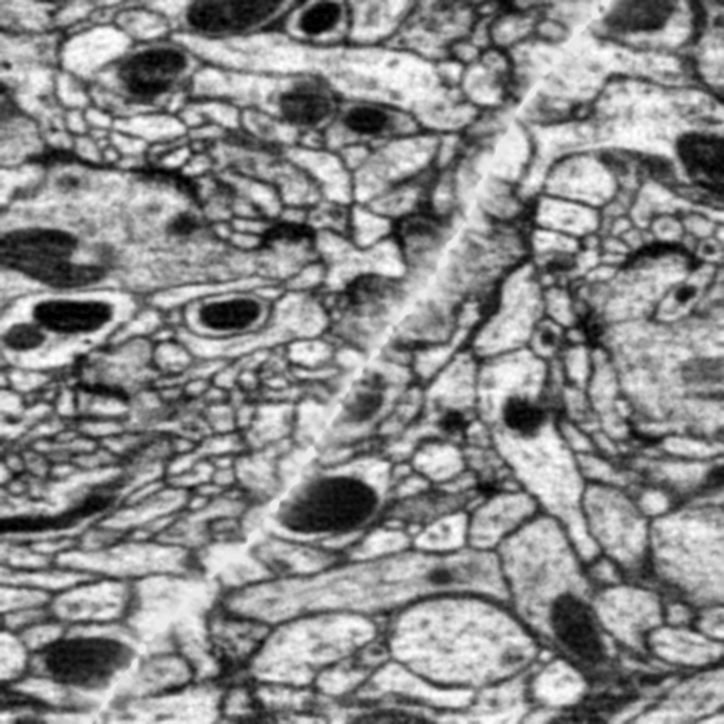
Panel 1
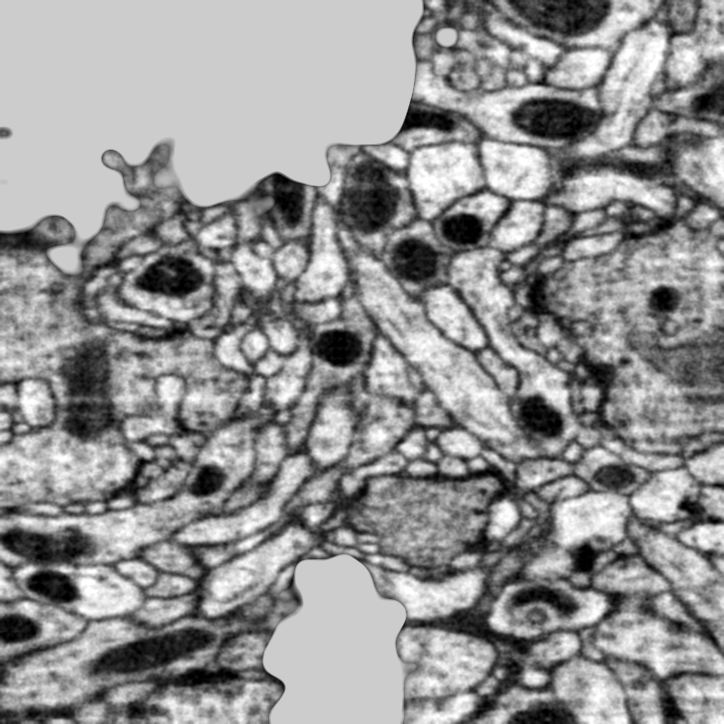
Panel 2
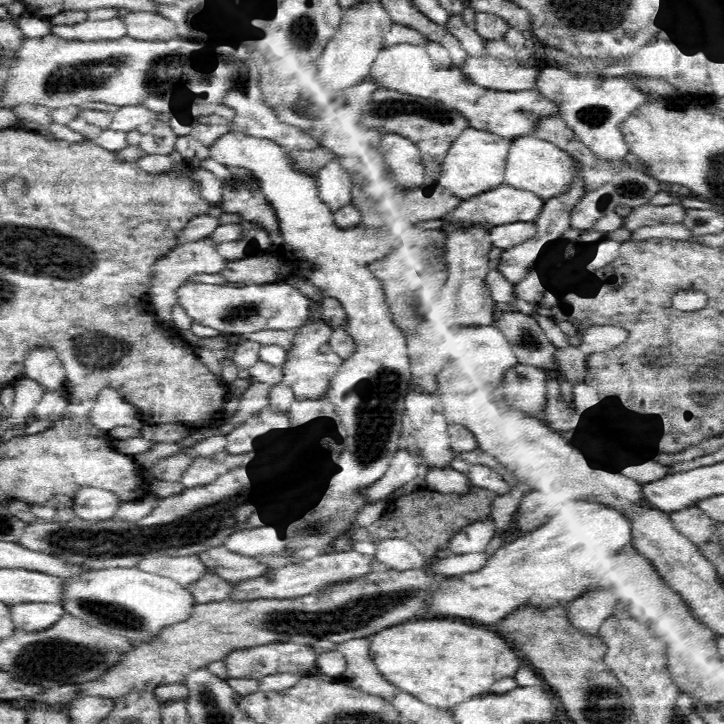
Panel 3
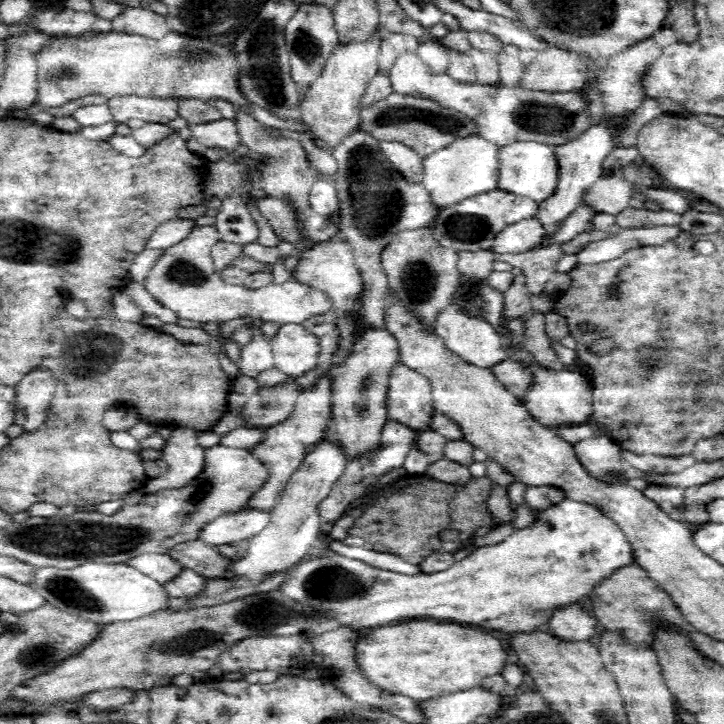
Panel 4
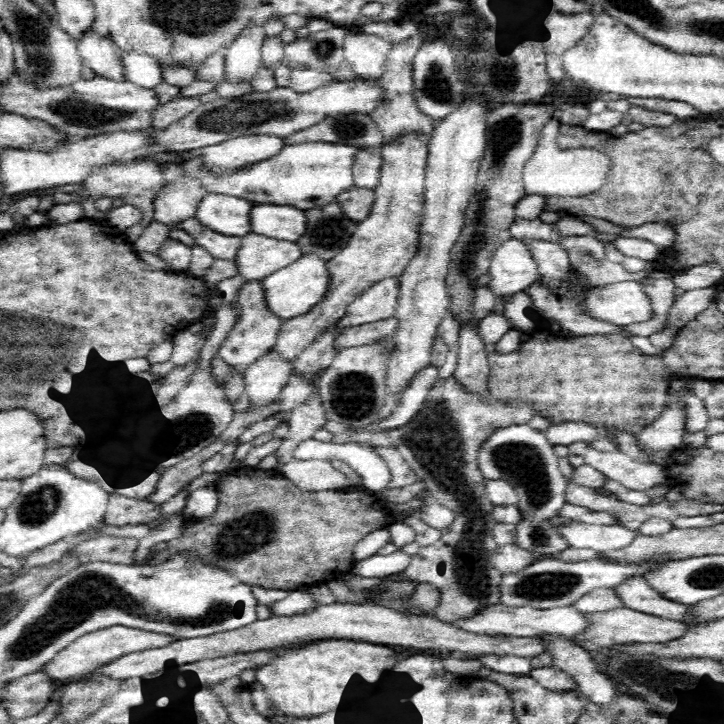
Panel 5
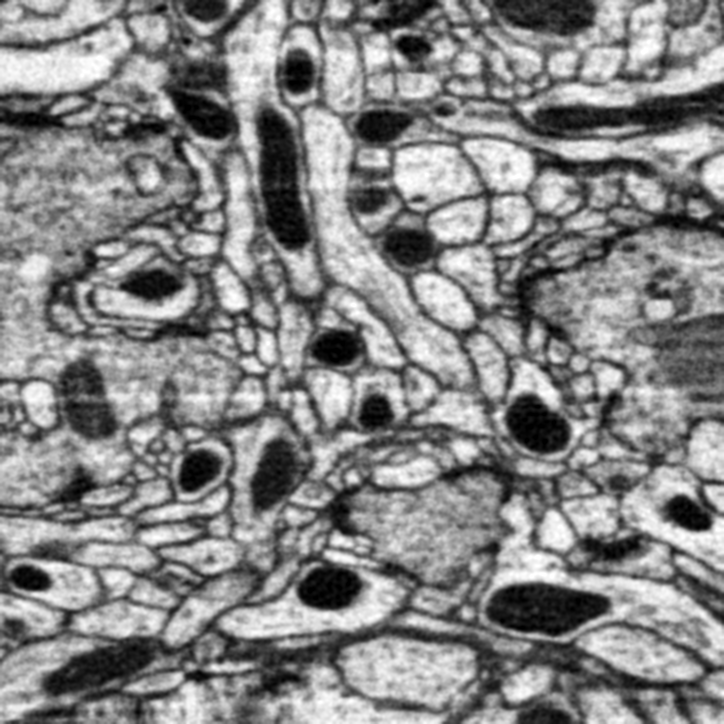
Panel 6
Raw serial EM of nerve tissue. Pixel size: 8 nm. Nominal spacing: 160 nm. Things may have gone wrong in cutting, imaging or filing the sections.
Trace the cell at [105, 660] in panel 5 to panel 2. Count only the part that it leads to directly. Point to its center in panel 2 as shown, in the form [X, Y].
[633, 630]

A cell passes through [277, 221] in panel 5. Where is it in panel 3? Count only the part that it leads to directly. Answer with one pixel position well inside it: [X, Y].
[505, 205]

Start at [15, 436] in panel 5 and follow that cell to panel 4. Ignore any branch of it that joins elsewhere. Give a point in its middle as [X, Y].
[703, 472]

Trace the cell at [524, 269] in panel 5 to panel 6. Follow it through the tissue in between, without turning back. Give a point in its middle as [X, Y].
[234, 298]

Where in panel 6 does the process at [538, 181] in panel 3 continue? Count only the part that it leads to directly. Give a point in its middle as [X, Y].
[507, 168]

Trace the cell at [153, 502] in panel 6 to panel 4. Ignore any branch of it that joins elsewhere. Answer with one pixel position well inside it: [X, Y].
[187, 458]

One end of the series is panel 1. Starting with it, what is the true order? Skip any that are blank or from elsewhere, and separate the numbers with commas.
1, 3, 4, 2, 6, 5

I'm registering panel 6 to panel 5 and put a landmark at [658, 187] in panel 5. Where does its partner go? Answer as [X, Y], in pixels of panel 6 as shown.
[65, 187]

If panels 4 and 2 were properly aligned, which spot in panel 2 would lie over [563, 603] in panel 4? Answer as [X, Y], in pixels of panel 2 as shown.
[563, 603]

